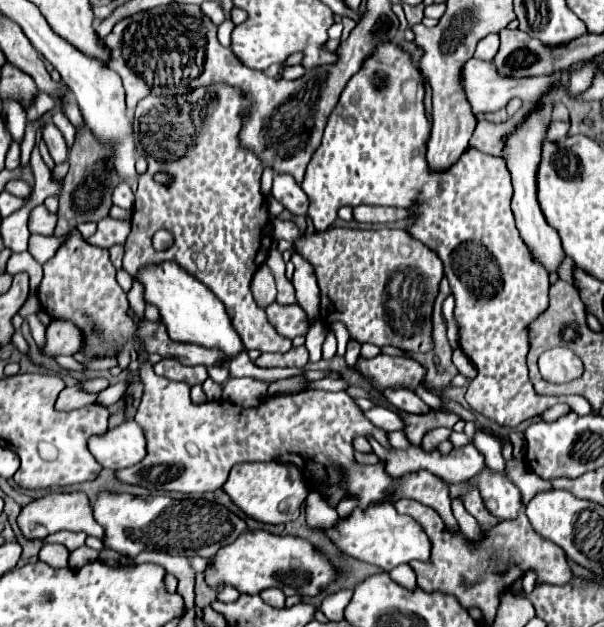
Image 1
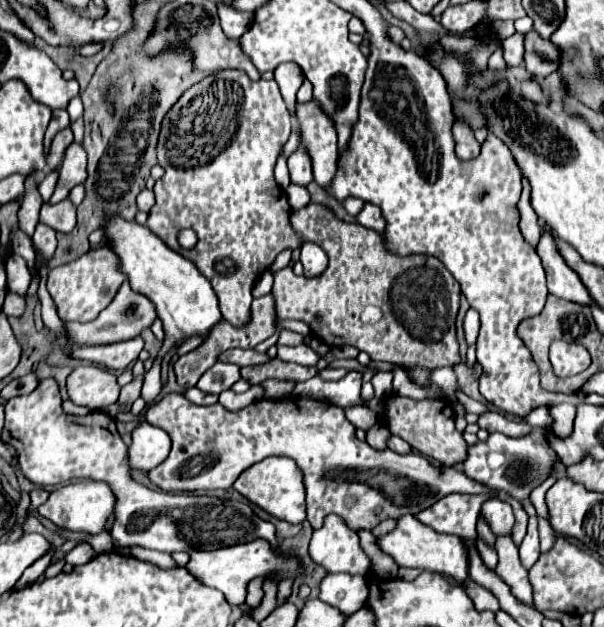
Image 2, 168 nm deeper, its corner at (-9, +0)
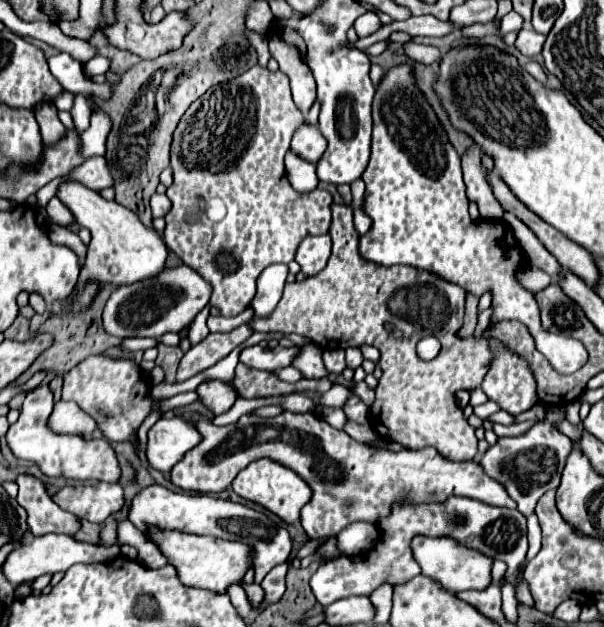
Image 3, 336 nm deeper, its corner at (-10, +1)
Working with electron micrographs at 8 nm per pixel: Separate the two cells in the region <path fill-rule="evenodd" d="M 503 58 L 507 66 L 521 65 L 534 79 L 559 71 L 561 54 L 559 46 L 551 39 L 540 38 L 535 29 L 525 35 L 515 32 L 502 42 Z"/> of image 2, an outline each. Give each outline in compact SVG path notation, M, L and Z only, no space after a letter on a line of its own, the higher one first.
M535 29L526 32L523 41L524 56L522 65L534 79L549 76L559 71L561 54L559 46L551 39L540 38Z
M515 32L512 36L505 38L502 42L503 58L507 63L507 66L518 66L522 65L524 56L523 47L524 35Z

